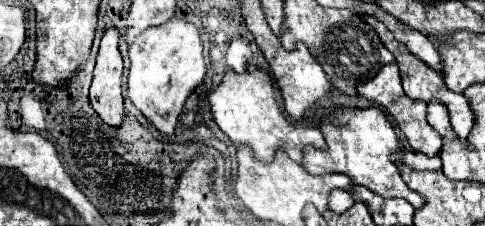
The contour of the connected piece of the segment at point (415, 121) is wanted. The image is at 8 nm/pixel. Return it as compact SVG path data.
M387 64L375 78L359 84L357 92L359 92L359 96L373 100L373 102L381 104L385 110L389 110L389 114L395 118L397 126L407 136L407 140L415 152L423 152L427 156L437 156L441 152L441 136L439 136L439 132L435 132L435 128L431 128L427 124L427 104L405 96L403 88L401 88L401 76L399 76L397 64Z

